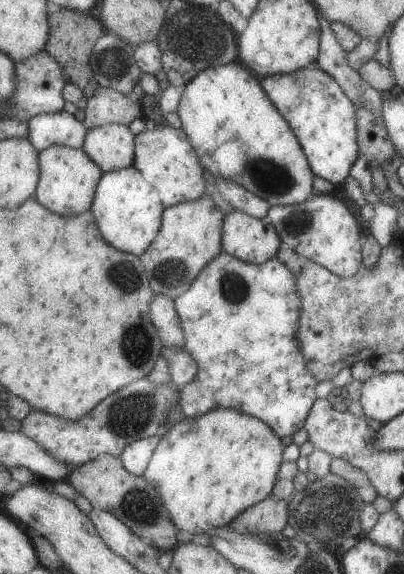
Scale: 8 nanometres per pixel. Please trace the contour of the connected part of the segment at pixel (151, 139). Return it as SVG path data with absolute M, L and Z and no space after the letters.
M166 124L157 126L153 131L146 130L135 135L134 158L135 168L159 192L163 207L197 200L208 192L201 162L182 129Z

